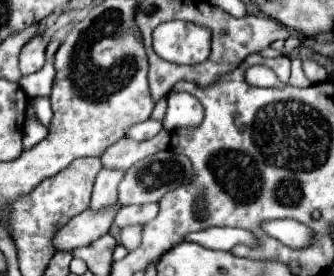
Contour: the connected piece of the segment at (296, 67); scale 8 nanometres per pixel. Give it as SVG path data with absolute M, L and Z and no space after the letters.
M292 58L292 76L290 76L290 84L292 86L300 86L300 88L306 88L310 86L312 82L304 76L302 72L302 62L298 58Z

